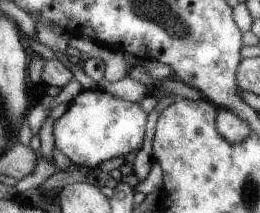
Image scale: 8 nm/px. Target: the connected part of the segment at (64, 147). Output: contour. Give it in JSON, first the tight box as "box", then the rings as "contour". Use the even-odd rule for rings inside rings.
{"box":[53,89,148,170],"contour":[[[82,89],[53,123],[54,147],[77,166],[96,170],[99,164],[137,152],[143,144],[148,114],[139,101],[131,102],[96,89]]]}

